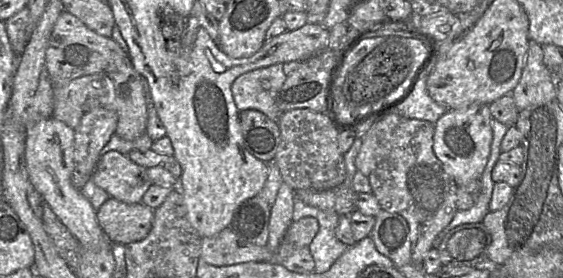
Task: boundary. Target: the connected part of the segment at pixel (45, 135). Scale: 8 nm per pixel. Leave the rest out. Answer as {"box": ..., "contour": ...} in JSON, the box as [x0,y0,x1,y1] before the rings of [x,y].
{"box":[26,117,109,250],"contour":[[[51,117],[27,129],[26,163],[29,177],[35,190],[58,219],[86,250],[98,250],[109,244],[109,240],[98,224],[96,210],[90,201],[74,188],[71,173],[74,168],[74,129]]]}

